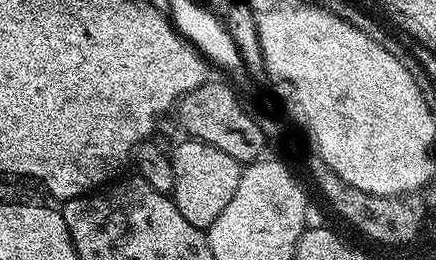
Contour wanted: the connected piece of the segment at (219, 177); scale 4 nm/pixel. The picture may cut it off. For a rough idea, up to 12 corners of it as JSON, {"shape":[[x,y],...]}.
{"shape":[[211,144],[173,149],[174,205],[208,230],[243,165]]}

